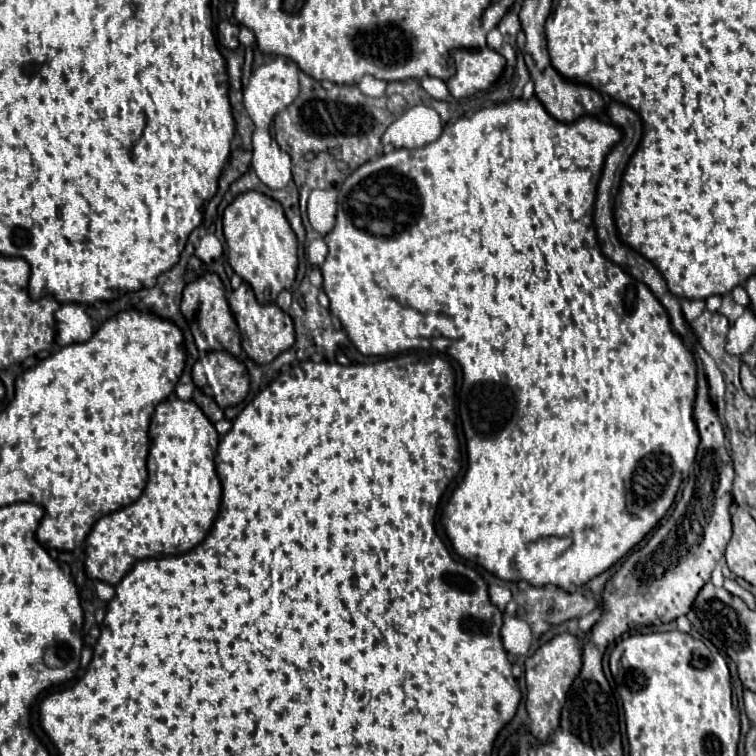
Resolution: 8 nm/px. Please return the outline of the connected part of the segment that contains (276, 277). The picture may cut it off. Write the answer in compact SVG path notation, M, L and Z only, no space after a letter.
M244 191L224 209L222 225L232 269L252 285L260 303L274 303L282 289L292 287L298 265L296 237L282 205L264 193Z

